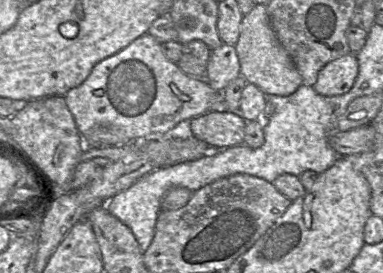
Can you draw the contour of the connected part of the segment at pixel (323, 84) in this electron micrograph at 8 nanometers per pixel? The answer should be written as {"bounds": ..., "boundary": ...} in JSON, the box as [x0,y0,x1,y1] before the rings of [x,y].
{"bounds":[312,53,358,96],"boundary":[[[349,53],[327,63],[312,86],[322,96],[339,96],[351,90],[358,76],[356,54]]]}

